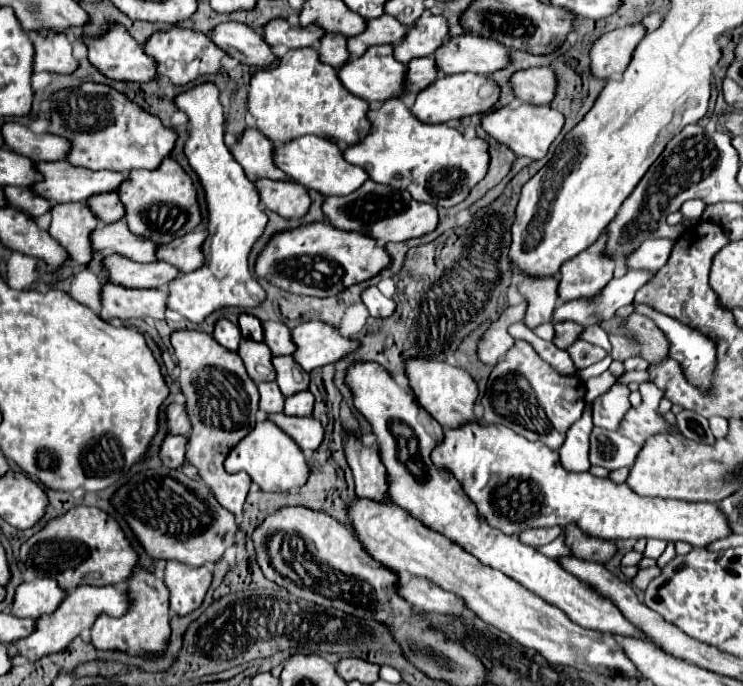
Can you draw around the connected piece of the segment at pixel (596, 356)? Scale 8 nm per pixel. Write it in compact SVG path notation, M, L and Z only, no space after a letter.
M575 341L571 347L567 347L567 353L573 359L573 363L575 363L577 369L589 367L589 365L601 361L607 355L607 351L603 353L601 347L595 347L595 345L585 343L585 341Z

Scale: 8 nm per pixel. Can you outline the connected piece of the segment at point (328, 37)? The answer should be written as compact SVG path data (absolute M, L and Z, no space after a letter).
M325 33L323 39L319 41L317 53L319 53L319 61L323 61L323 63L327 63L327 65L337 69L341 63L345 63L349 59L345 35Z

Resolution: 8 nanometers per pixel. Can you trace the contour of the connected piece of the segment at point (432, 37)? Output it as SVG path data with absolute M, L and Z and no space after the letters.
M425 11L419 17L419 23L415 23L415 27L407 29L403 43L399 43L399 47L393 47L393 55L399 63L407 63L415 57L427 57L445 39L447 39L445 17L435 17Z

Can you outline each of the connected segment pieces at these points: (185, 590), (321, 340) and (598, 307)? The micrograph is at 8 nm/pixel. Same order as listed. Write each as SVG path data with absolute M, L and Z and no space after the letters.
M167 561L165 585L171 591L171 611L187 615L197 609L211 585L211 571L207 567L187 567L179 561Z
M305 321L293 327L291 339L295 343L293 359L305 371L335 363L359 345L357 341L341 337L335 327L321 321Z
M627 271L621 279L611 279L595 299L573 299L571 303L557 305L553 321L573 321L581 327L599 325L611 319L619 307L631 305L637 289L651 277L653 273L647 271Z

